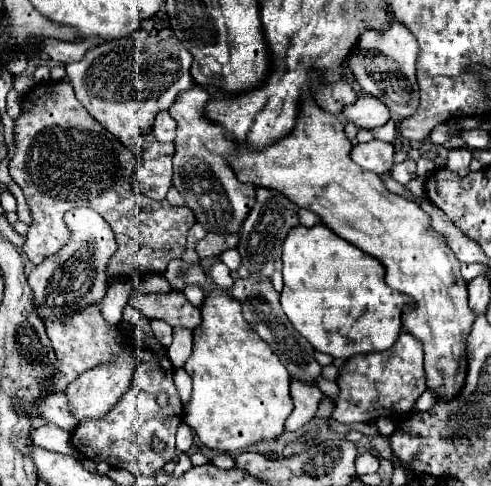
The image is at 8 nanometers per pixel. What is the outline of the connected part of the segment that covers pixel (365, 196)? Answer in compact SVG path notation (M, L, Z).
M303 95L303 101L299 101L299 117L295 123L295 129L287 135L275 141L271 147L253 151L253 149L237 149L235 153L227 155L227 161L231 161L231 169L235 169L235 175L243 183L251 183L255 187L275 189L277 193L283 193L289 201L293 201L297 207L311 209L317 213L333 233L347 239L349 243L357 245L365 253L377 257L387 267L387 285L407 293L417 301L417 309L411 309L403 315L403 329L411 335L415 335L423 343L425 351L425 375L427 375L427 387L433 389L439 399L455 397L455 393L461 391L463 379L467 373L467 337L471 333L471 325L475 321L475 313L471 313L467 305L467 283L461 277L461 263L455 257L455 253L449 249L443 235L435 233L429 215L409 199L403 199L401 195L395 195L385 189L381 177L375 173L363 171L359 165L355 165L349 159L351 143L343 133L343 121L337 115L331 115L313 101L311 95Z

